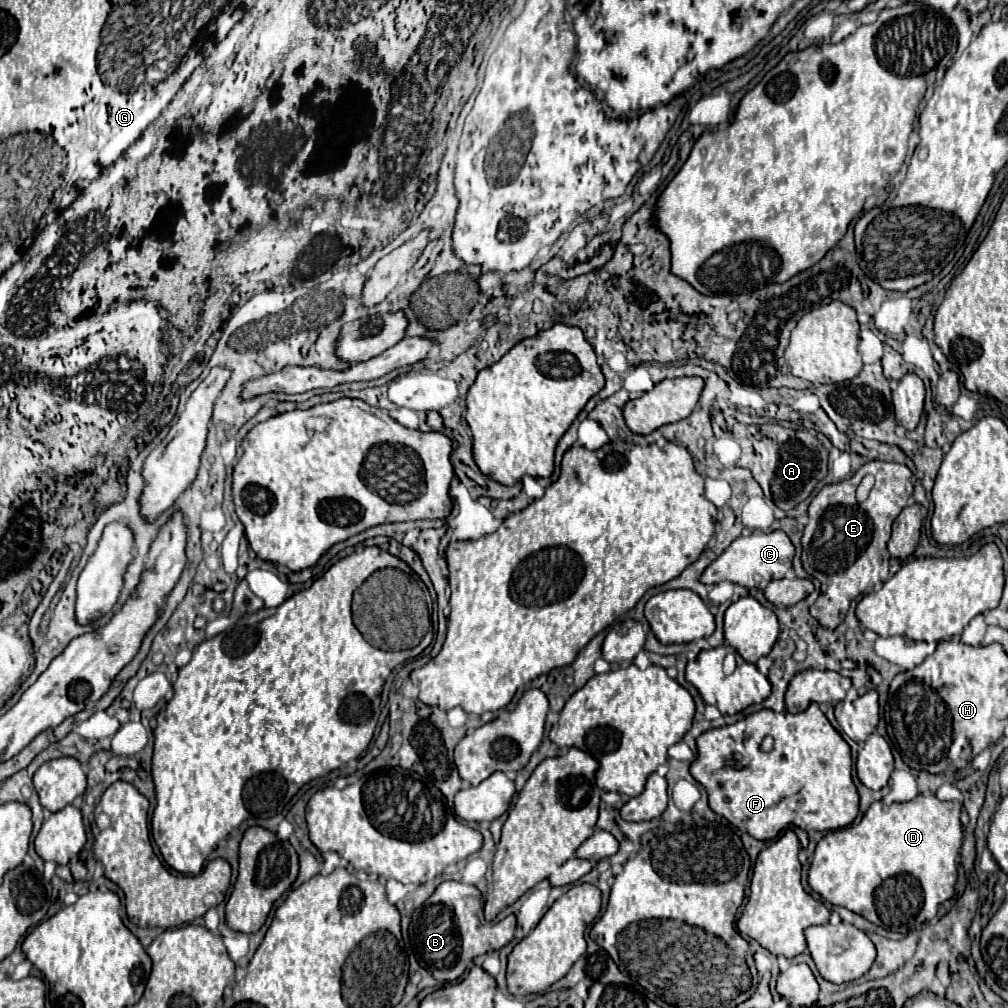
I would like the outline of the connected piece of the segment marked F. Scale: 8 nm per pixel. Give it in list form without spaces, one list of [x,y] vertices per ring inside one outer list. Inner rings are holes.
[[[811,703],[805,711],[793,715],[793,713],[775,713],[775,711],[767,711],[767,709],[761,709],[757,713],[751,713],[747,715],[745,719],[733,723],[733,725],[725,725],[725,727],[719,727],[719,729],[709,729],[705,733],[701,733],[697,737],[697,757],[695,761],[691,763],[689,767],[693,779],[697,783],[701,783],[701,787],[707,791],[707,797],[709,797],[709,807],[725,817],[731,825],[735,827],[745,827],[747,833],[755,839],[761,839],[761,841],[767,841],[767,839],[775,839],[783,829],[787,827],[799,827],[803,831],[833,831],[833,829],[843,829],[847,825],[851,825],[851,821],[857,817],[857,811],[859,811],[859,795],[857,795],[857,789],[853,785],[853,779],[851,779],[851,749],[849,745],[845,743],[845,739],[833,729],[833,725],[827,721],[827,717],[823,715],[823,711],[819,709],[817,703]],[[771,735],[773,737],[773,749],[771,751],[763,751],[761,749],[761,743],[763,739]]]

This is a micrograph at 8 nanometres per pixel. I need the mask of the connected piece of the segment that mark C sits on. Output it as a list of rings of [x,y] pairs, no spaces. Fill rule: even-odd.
[[[753,531],[751,535],[741,535],[737,537],[701,575],[701,581],[705,585],[715,585],[721,581],[731,581],[731,583],[739,583],[747,589],[751,587],[759,587],[761,583],[769,583],[771,579],[783,579],[785,573],[791,569],[791,561],[793,561],[793,545],[789,541],[789,537],[783,531],[769,531],[769,533],[761,533],[761,531]]]

